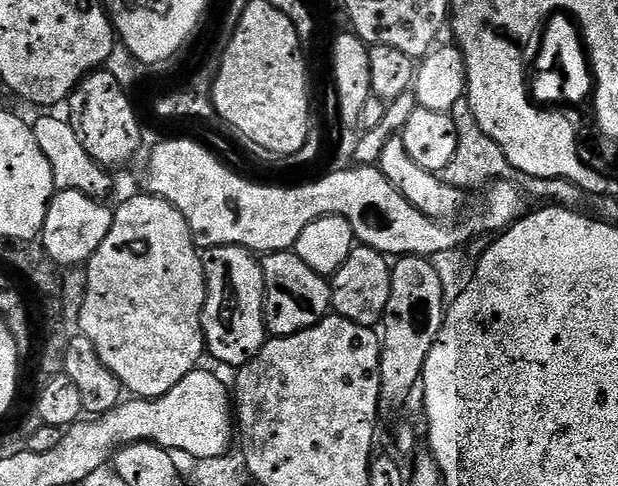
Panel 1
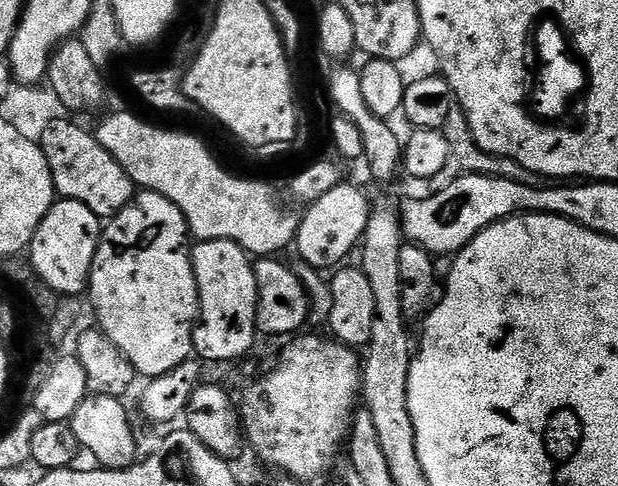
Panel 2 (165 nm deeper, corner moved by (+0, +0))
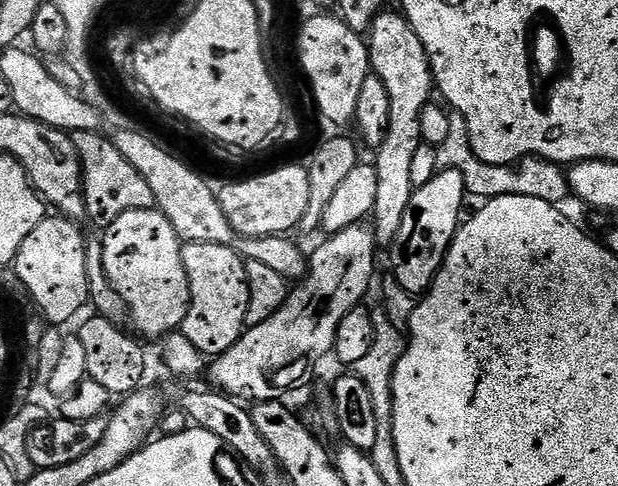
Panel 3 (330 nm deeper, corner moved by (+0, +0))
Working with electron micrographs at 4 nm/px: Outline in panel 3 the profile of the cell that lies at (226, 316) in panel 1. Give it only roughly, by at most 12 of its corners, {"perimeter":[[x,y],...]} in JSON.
{"perimeter":[[182,247],[190,306],[182,331],[206,358],[246,331],[245,259]]}

